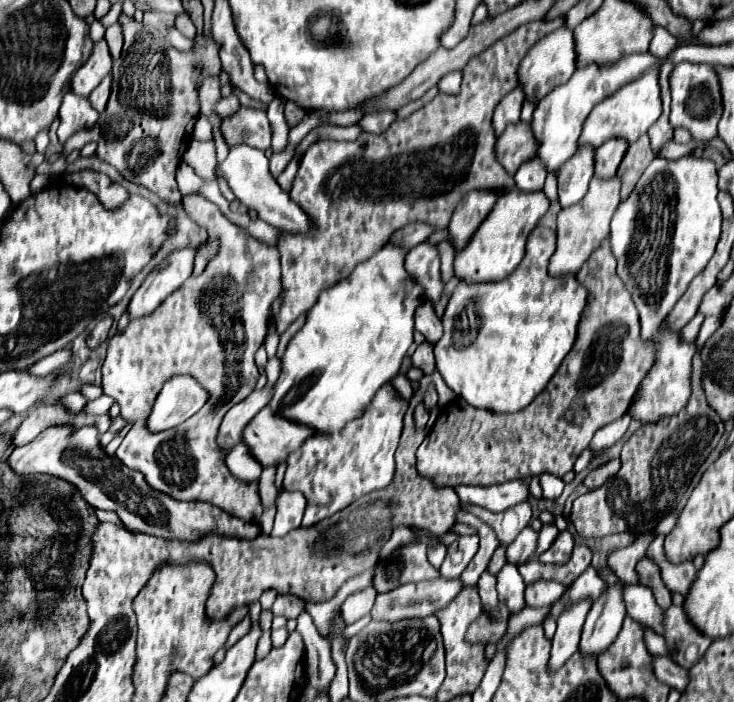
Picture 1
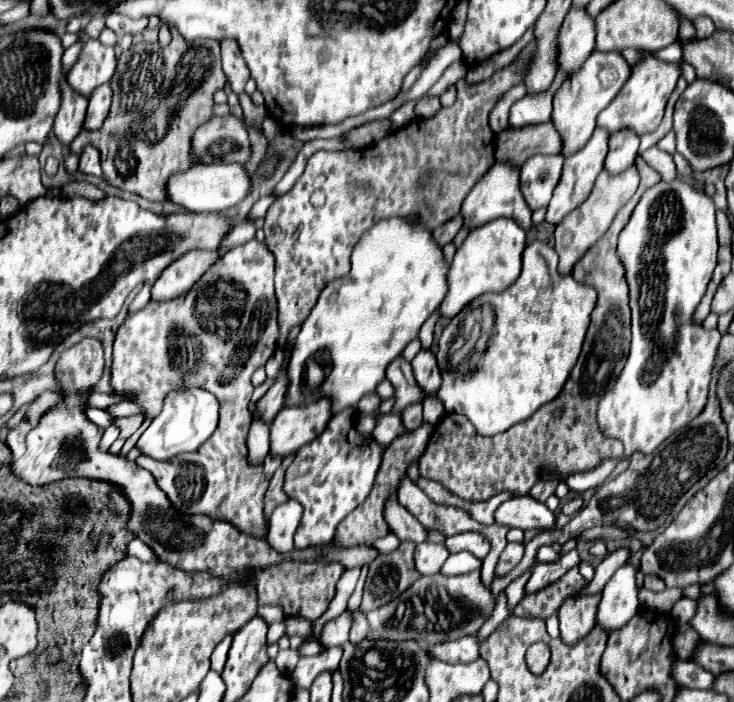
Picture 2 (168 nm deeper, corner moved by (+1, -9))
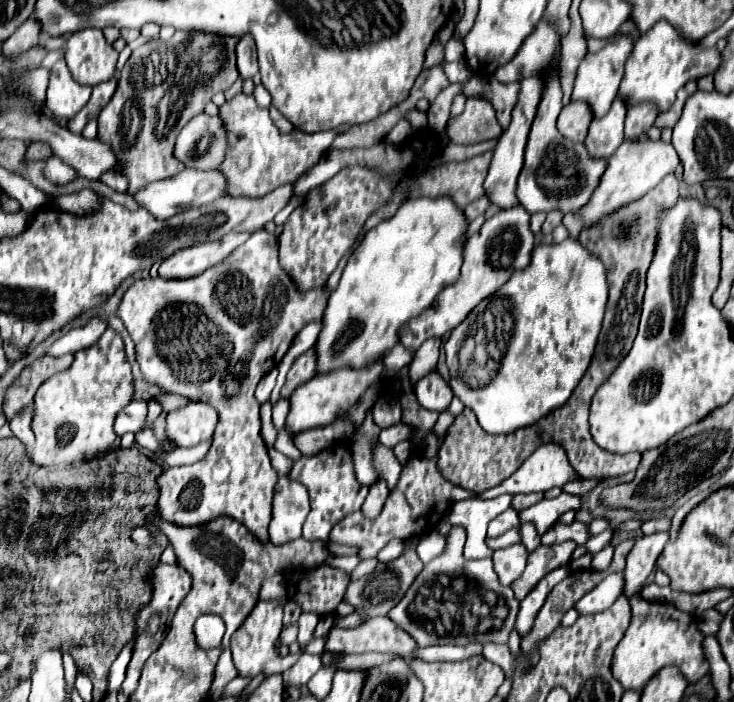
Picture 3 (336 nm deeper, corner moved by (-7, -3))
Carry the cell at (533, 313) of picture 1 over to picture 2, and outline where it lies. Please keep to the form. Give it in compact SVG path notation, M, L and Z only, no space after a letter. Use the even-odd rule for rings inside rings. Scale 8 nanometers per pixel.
M538 240L532 242L522 254L520 278L504 292L486 294L480 298L484 312L488 312L488 318L492 320L492 332L486 332L488 326L484 326L484 320L474 320L470 324L468 306L466 312L462 310L450 320L450 324L440 336L436 358L442 372L442 386L438 398L442 400L448 412L464 414L482 436L500 434L510 426L530 418L542 404L550 402L556 394L560 394L570 370L576 364L584 334L590 324L590 314L596 306L596 290L574 282L572 276L562 278L556 266L556 252Z

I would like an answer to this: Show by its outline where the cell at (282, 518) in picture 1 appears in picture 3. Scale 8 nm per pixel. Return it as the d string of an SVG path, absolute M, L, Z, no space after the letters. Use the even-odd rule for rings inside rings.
M288 476L280 478L274 490L270 542L280 546L302 536L302 524L308 516L308 492L300 482L292 482Z

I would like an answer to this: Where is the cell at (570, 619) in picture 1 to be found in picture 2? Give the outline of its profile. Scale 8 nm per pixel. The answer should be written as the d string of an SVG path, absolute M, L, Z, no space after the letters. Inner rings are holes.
M600 594L594 596L578 596L568 598L560 610L560 638L564 644L578 644L594 626L596 626L596 610L598 610Z

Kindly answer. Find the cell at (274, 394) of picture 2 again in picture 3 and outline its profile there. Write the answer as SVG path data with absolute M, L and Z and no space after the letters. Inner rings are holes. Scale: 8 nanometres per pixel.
M310 348L306 350L304 354L300 354L292 368L288 370L288 376L286 376L286 384L282 388L282 398L290 398L290 394L302 384L302 382L308 382L312 376L316 374L316 350Z

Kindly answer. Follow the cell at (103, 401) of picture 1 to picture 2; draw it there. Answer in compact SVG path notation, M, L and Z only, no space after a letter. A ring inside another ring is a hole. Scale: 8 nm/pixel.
M128 416L128 418L116 418L116 420L112 420L112 424L118 426L118 430L120 430L120 438L124 438L124 440L126 440L142 422L144 422L142 416Z

